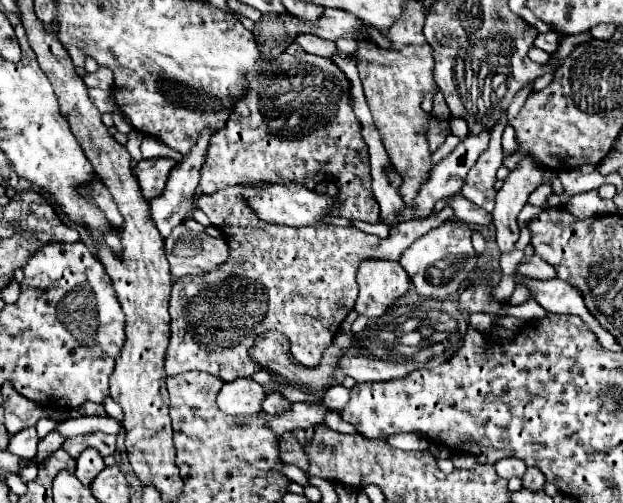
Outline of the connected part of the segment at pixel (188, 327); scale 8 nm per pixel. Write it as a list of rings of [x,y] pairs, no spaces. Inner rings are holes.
[[[229,186],[213,194],[199,194],[195,198],[195,206],[207,214],[209,222],[215,228],[223,232],[223,238],[229,244],[231,254],[223,266],[217,266],[207,274],[173,280],[171,306],[169,306],[171,342],[167,350],[167,362],[165,362],[165,370],[169,376],[183,374],[189,370],[201,370],[201,372],[213,374],[223,382],[231,382],[241,376],[251,376],[253,372],[261,370],[261,366],[255,364],[247,352],[251,346],[251,334],[263,334],[269,330],[279,330],[291,340],[291,352],[295,360],[299,360],[303,366],[309,366],[309,368],[317,366],[323,350],[333,342],[341,322],[355,306],[355,298],[357,298],[355,274],[357,274],[359,262],[363,258],[399,260],[407,244],[413,244],[419,236],[427,234],[431,228],[437,228],[439,224],[453,220],[451,208],[443,208],[439,214],[431,214],[429,218],[403,222],[401,226],[391,230],[387,240],[381,240],[376,235],[364,233],[355,227],[321,224],[315,227],[295,228],[261,222],[241,202],[241,198],[237,196],[239,192],[241,192],[241,186]],[[331,252],[343,252],[345,256],[351,254],[353,258],[331,258],[333,256]]]

